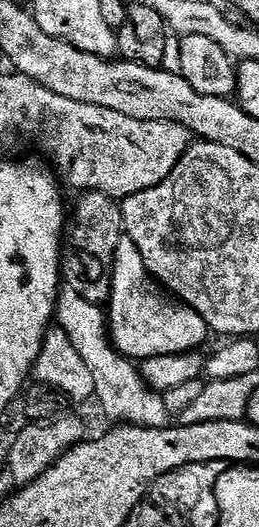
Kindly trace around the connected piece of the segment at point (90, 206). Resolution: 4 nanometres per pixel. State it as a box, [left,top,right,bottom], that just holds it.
[63,191,123,306]

